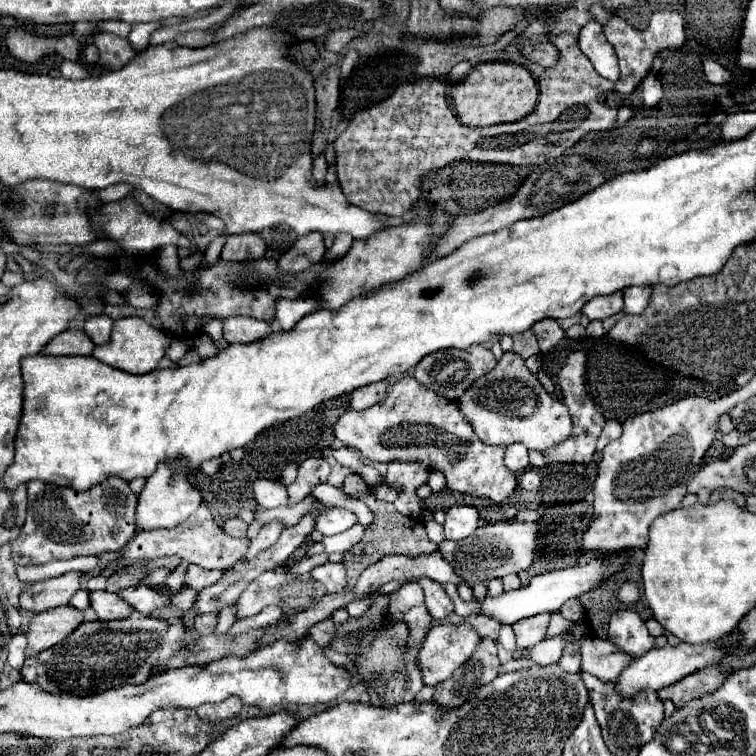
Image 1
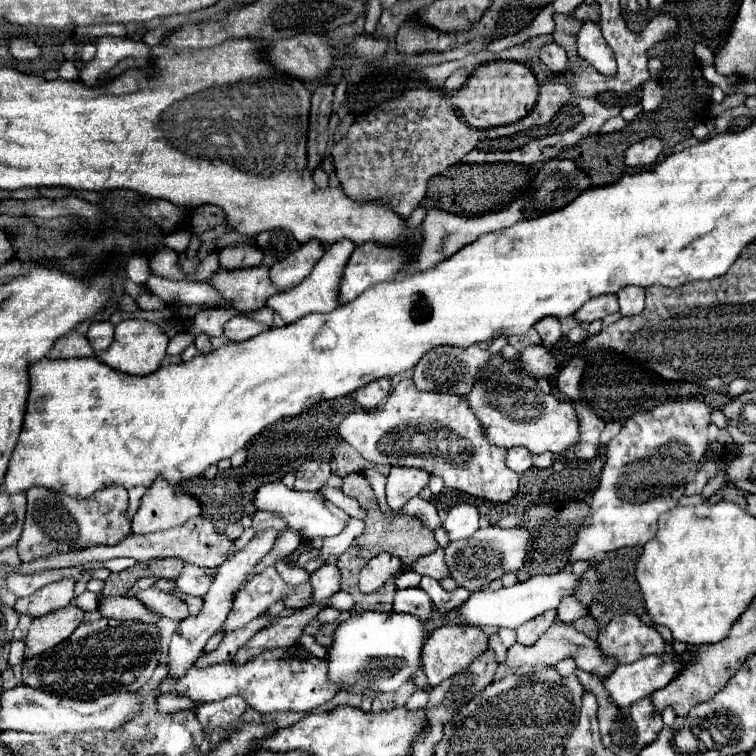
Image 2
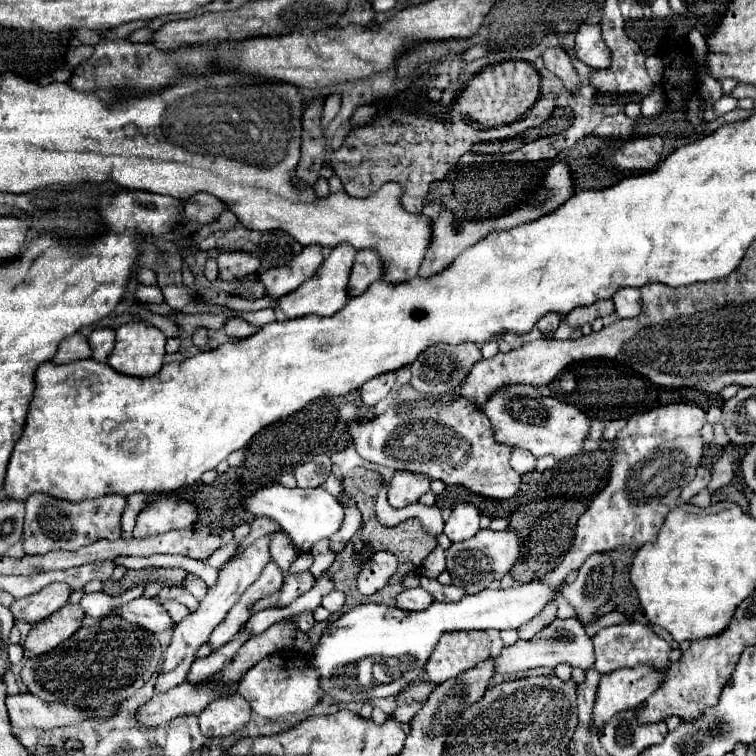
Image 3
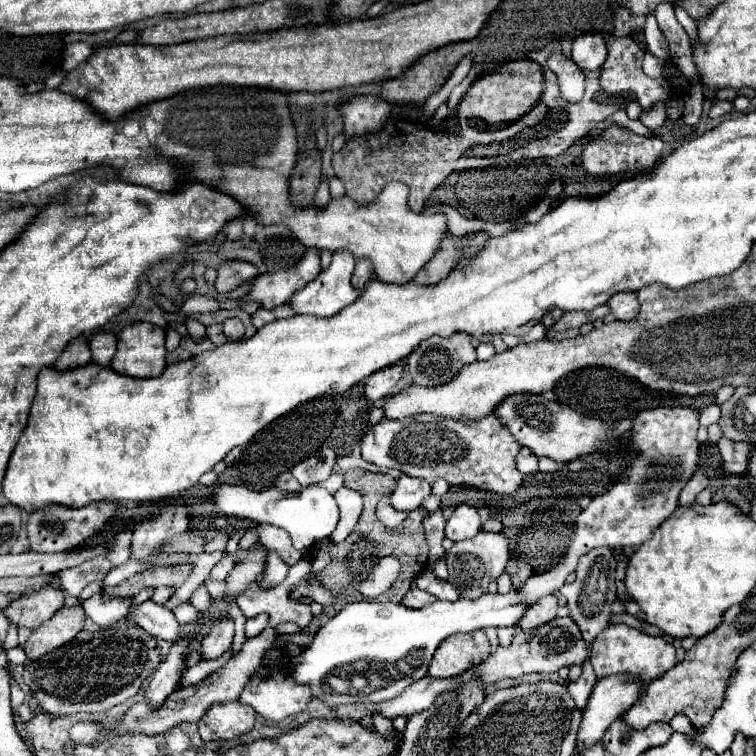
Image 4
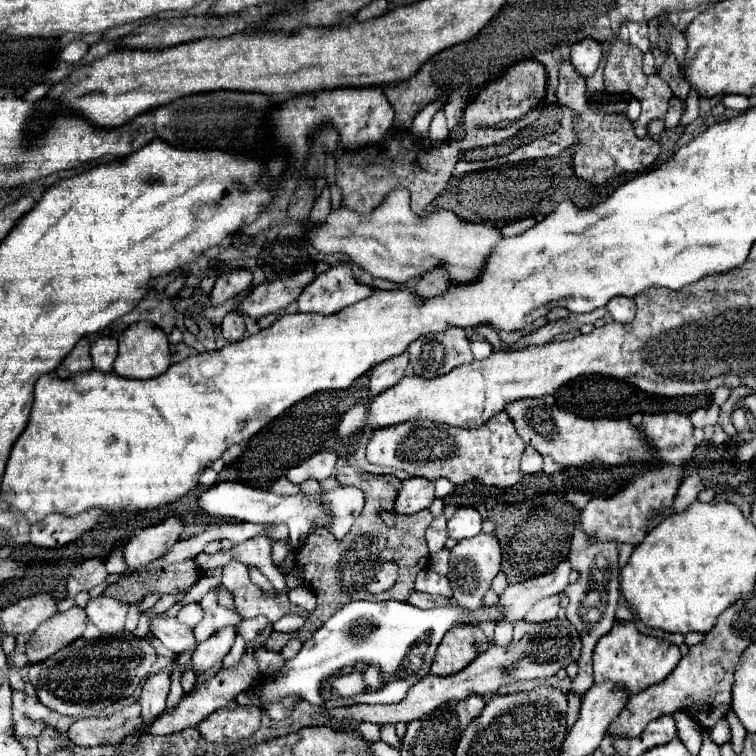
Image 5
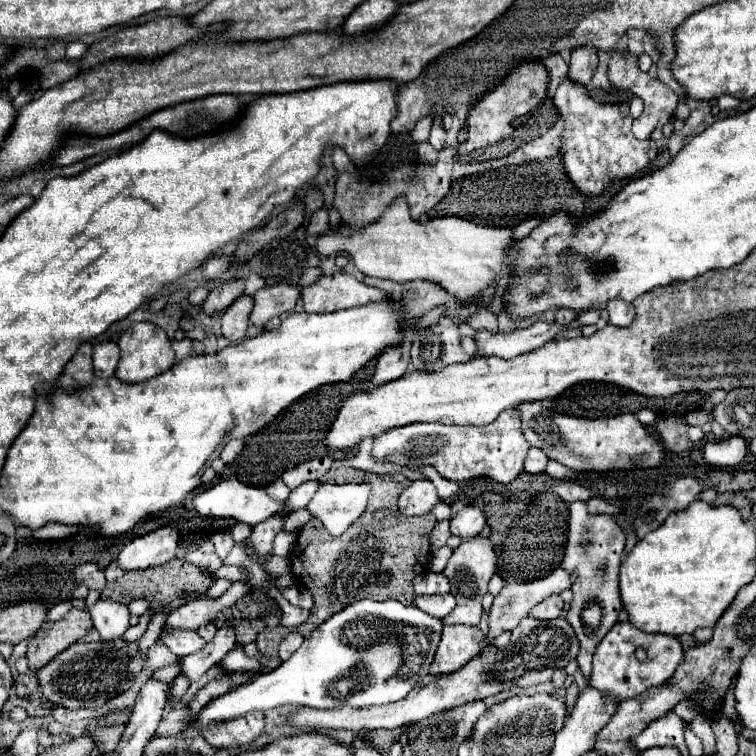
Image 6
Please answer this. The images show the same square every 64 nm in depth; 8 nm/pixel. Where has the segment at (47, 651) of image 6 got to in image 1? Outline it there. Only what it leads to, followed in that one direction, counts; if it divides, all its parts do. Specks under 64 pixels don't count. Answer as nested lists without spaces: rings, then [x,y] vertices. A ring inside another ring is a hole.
[[[66,604],[60,608],[52,608],[44,614],[34,614],[30,620],[30,628],[26,632],[28,638],[28,656],[36,656],[42,650],[48,650],[62,642],[72,630],[76,630],[84,622],[84,612]]]

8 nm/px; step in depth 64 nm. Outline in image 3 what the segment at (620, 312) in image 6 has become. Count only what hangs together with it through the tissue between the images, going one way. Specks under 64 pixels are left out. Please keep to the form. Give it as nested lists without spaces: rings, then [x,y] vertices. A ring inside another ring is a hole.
[[[622,288],[620,292],[616,292],[616,296],[612,296],[612,300],[616,306],[618,318],[636,318],[640,314],[642,298],[640,298],[638,290]]]

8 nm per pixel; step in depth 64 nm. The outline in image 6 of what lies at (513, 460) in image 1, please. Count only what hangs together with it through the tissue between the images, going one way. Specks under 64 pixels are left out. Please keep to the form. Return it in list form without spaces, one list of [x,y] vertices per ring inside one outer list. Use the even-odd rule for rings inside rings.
[[[530,448],[528,452],[528,458],[524,462],[524,470],[530,472],[530,474],[540,474],[546,470],[546,464],[548,464],[548,456],[540,450],[540,448]]]

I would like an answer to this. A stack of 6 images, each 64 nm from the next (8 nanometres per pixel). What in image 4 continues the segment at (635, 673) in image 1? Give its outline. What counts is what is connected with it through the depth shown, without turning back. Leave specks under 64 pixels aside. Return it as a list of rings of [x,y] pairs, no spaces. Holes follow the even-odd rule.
[[[606,676],[604,680],[598,680],[582,712],[576,742],[582,748],[590,748],[600,742],[608,726],[630,708],[632,700],[636,700],[640,692],[640,684],[624,680],[624,676]]]

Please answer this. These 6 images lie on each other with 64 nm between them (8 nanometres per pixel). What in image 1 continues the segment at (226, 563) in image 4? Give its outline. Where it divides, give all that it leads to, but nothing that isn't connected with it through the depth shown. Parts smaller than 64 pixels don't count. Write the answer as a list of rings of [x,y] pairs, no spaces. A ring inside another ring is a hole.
[[[308,495],[304,500],[295,505],[294,507],[280,507],[271,510],[265,510],[255,514],[255,519],[264,524],[267,524],[273,520],[282,522],[286,527],[297,524],[298,519],[305,516],[310,511],[314,504],[313,496]]]

